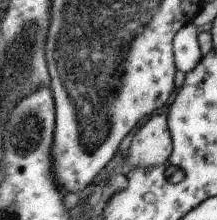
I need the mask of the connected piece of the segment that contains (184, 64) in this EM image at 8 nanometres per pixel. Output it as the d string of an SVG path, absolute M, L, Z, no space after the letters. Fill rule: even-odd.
M192 22L181 27L173 37L173 62L177 70L186 73L200 61L201 53L196 41L198 33Z

